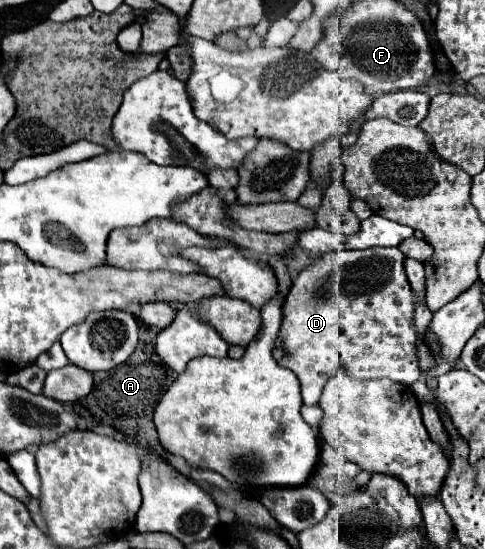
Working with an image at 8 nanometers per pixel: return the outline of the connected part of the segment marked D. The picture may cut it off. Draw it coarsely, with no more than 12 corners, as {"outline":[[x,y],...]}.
{"outline":[[399,248],[313,256],[283,304],[283,368],[317,406],[339,370],[413,384]]}

